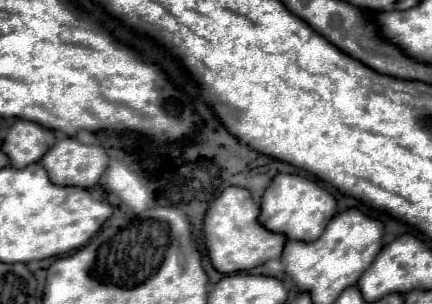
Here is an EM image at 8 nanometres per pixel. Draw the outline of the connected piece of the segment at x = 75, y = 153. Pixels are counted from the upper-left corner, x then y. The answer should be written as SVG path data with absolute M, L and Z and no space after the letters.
M61 137L41 159L55 185L77 185L85 189L91 189L99 181L107 163L109 157L103 147L85 145L73 137Z

